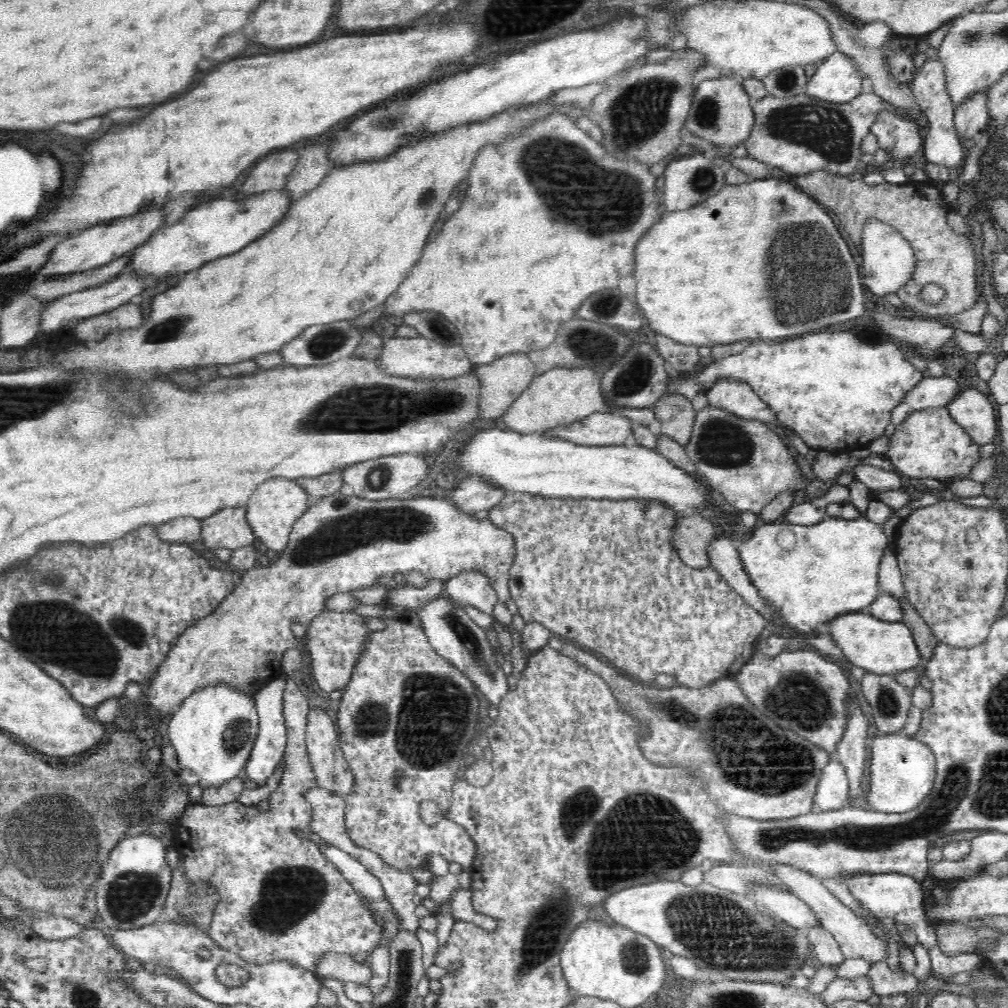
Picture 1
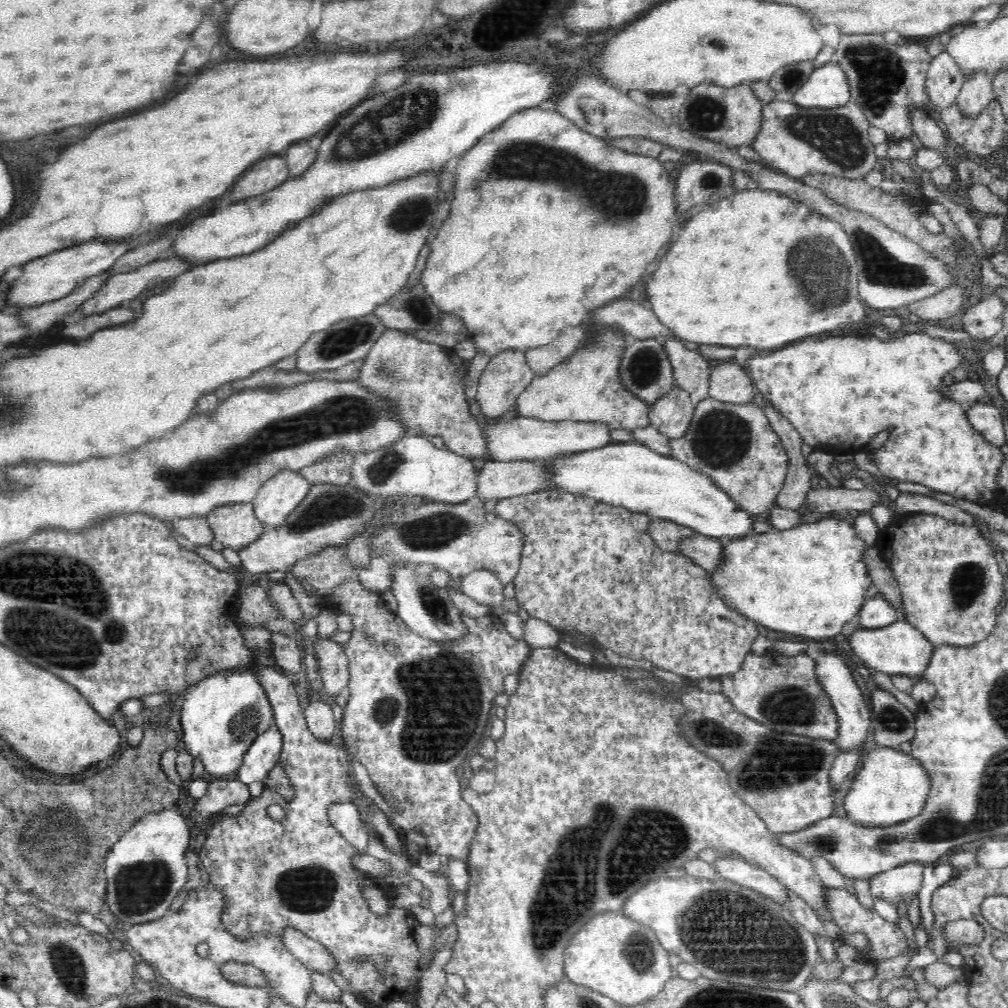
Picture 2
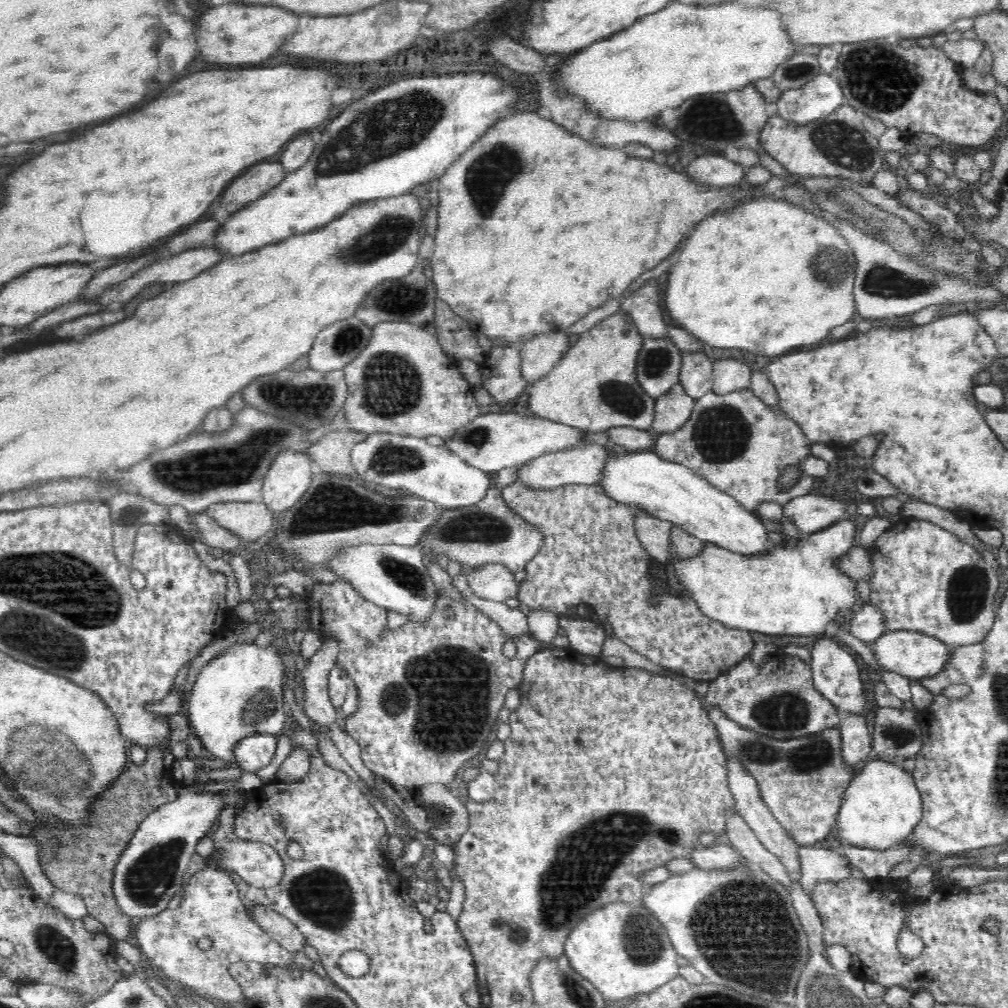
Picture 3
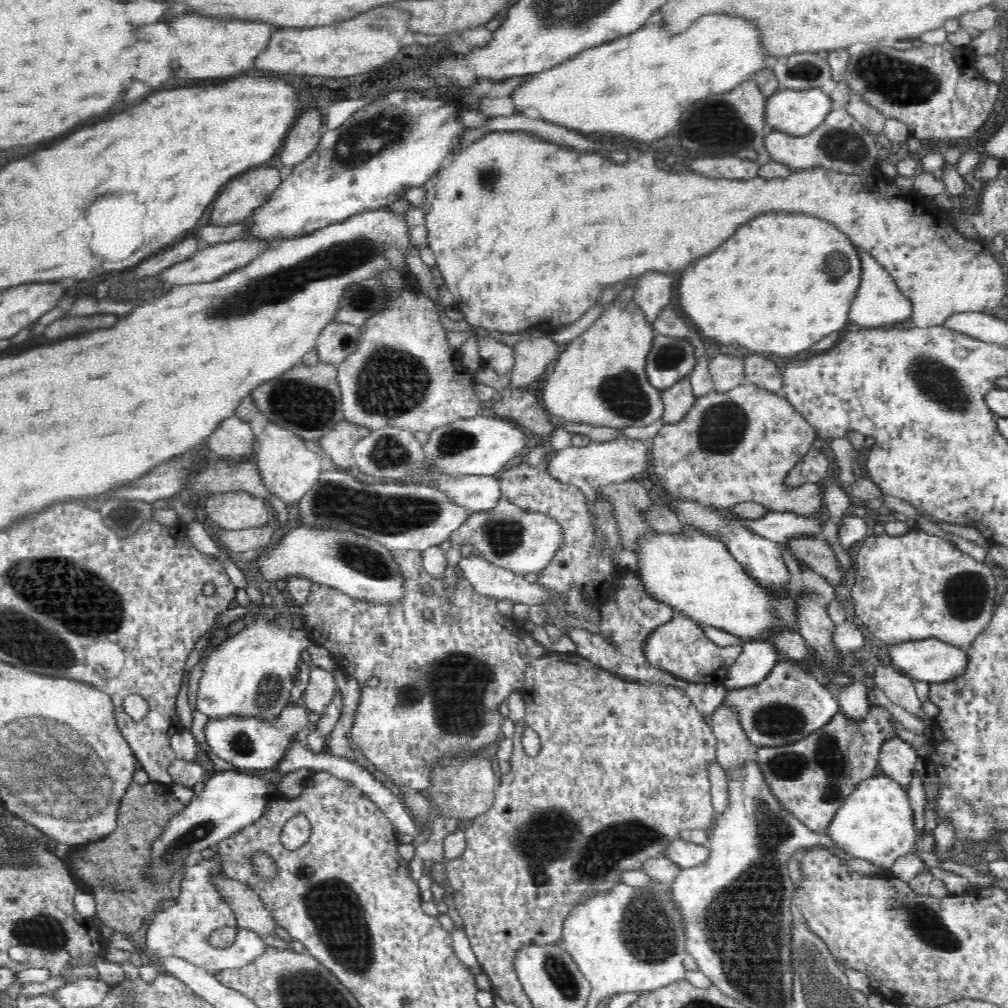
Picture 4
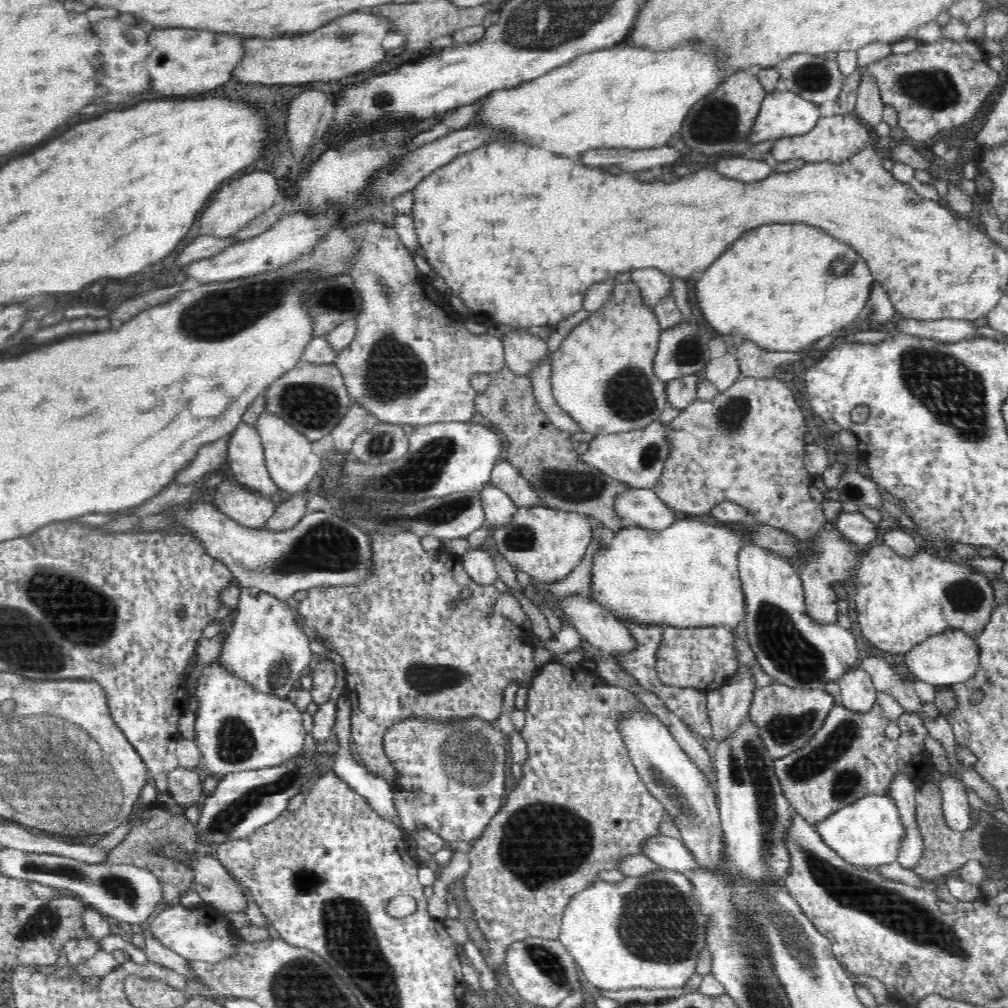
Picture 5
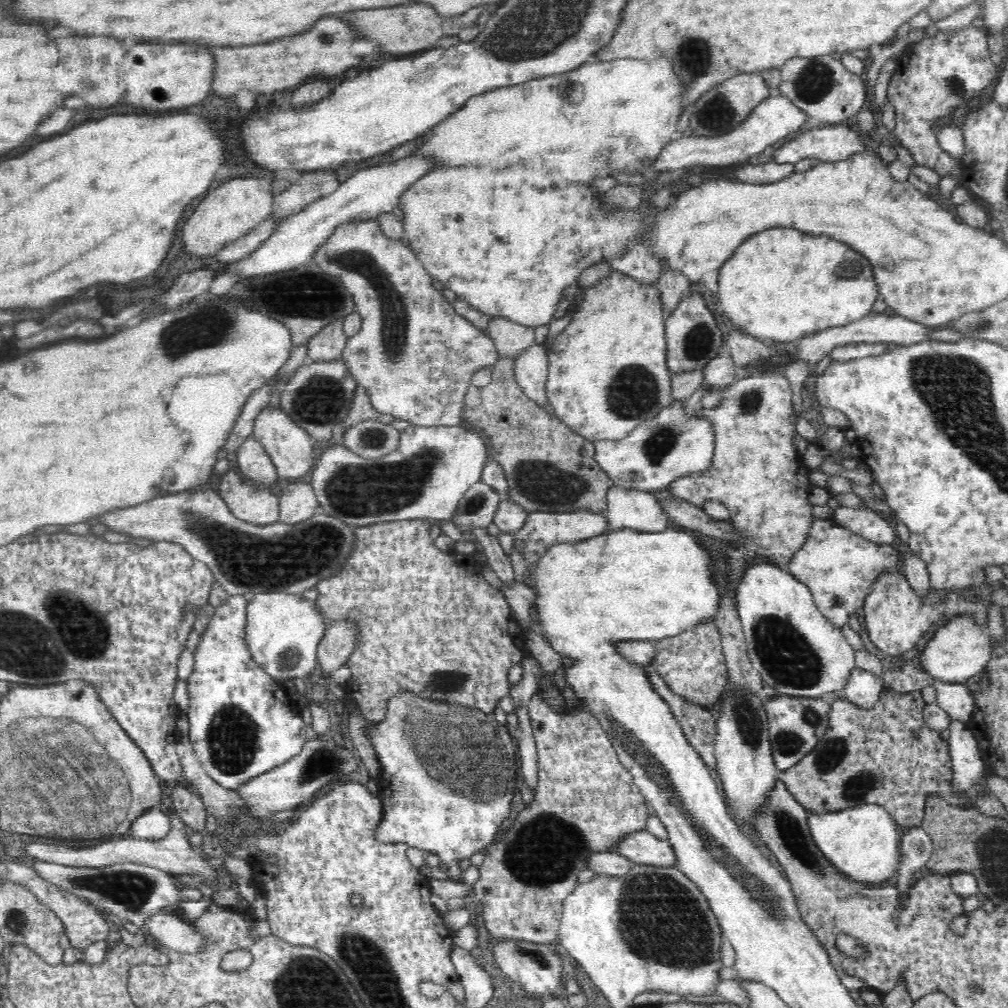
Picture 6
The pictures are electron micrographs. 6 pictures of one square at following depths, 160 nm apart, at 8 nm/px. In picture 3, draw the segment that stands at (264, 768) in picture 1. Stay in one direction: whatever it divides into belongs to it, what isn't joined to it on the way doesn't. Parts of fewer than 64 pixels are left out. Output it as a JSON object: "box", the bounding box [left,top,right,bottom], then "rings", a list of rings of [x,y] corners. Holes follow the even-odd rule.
{"box":[232,733,279,772],"rings":[[[252,733],[232,746],[232,757],[246,772],[258,772],[276,756],[279,738],[270,733]]]}

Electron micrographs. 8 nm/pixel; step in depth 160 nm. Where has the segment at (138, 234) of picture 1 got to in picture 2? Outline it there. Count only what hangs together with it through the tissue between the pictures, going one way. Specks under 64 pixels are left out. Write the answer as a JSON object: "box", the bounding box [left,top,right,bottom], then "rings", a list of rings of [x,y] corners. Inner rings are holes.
{"box":[8,240,132,308],"rings":[[[132,240],[129,243],[100,243],[82,244],[72,246],[66,250],[56,251],[40,259],[29,260],[22,270],[22,276],[18,276],[18,282],[12,286],[8,300],[12,306],[28,308],[40,308],[44,304],[64,299],[66,295],[72,295],[73,291],[81,286],[91,276],[107,271],[123,254],[132,248]]]}

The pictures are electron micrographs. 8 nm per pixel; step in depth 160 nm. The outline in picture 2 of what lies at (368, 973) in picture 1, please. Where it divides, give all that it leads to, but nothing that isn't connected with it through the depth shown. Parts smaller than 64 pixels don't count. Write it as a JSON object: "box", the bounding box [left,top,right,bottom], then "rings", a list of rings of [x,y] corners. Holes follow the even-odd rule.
{"box":[279,928,338,976],"rings":[[[284,928],[279,933],[279,937],[288,951],[311,971],[326,974],[326,976],[332,972],[338,972],[330,951],[317,940],[308,938],[304,932],[295,928]]]}

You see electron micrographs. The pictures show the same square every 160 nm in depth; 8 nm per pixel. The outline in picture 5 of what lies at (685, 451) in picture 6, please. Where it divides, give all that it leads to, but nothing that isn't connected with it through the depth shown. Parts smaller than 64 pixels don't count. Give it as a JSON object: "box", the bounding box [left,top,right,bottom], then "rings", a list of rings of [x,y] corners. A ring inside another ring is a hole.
{"box":[579,420,669,489],"rings":[[[654,420],[652,424],[646,425],[646,428],[614,435],[593,435],[588,437],[589,449],[579,455],[579,460],[618,480],[623,486],[632,489],[651,489],[660,480],[669,453],[666,431],[667,425],[664,426],[659,420]]]}

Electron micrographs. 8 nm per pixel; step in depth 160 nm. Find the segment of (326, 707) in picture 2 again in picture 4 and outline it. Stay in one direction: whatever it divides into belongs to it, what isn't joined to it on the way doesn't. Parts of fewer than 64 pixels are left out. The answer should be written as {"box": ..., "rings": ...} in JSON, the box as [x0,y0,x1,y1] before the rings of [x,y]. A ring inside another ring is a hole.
{"box":[300,667,337,715],"rings":[[[312,667],[310,683],[300,698],[300,703],[309,711],[319,715],[326,712],[326,706],[337,692],[337,685],[332,671]]]}

